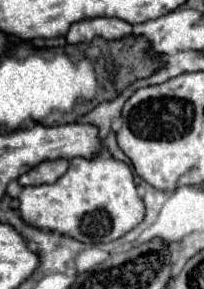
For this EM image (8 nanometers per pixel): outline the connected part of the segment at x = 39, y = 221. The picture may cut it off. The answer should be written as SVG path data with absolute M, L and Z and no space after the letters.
M73 158L69 170L53 184L27 186L19 196L21 218L39 228L71 236L79 242L113 242L135 228L145 216L145 204L137 194L133 172L115 158Z

